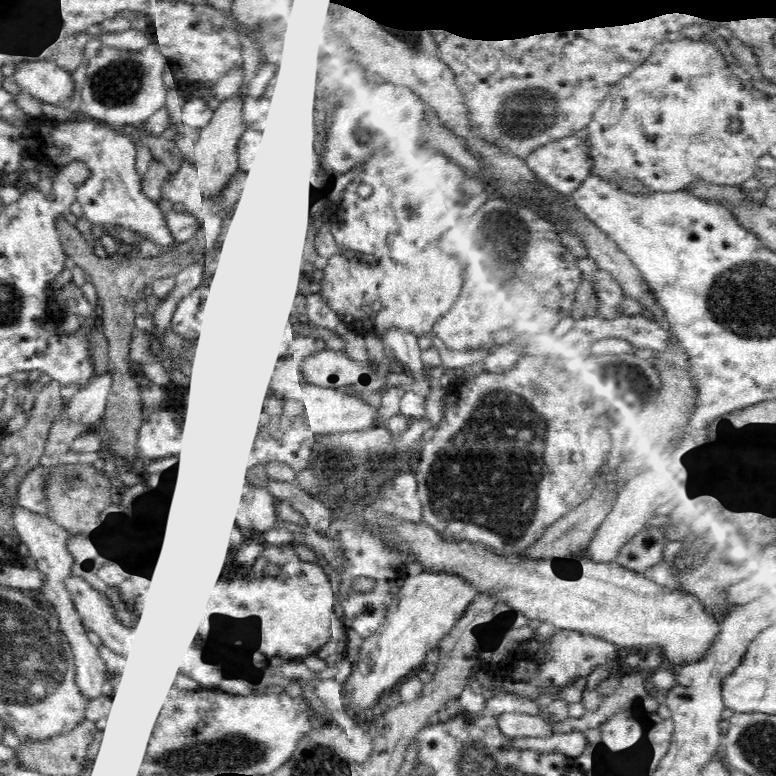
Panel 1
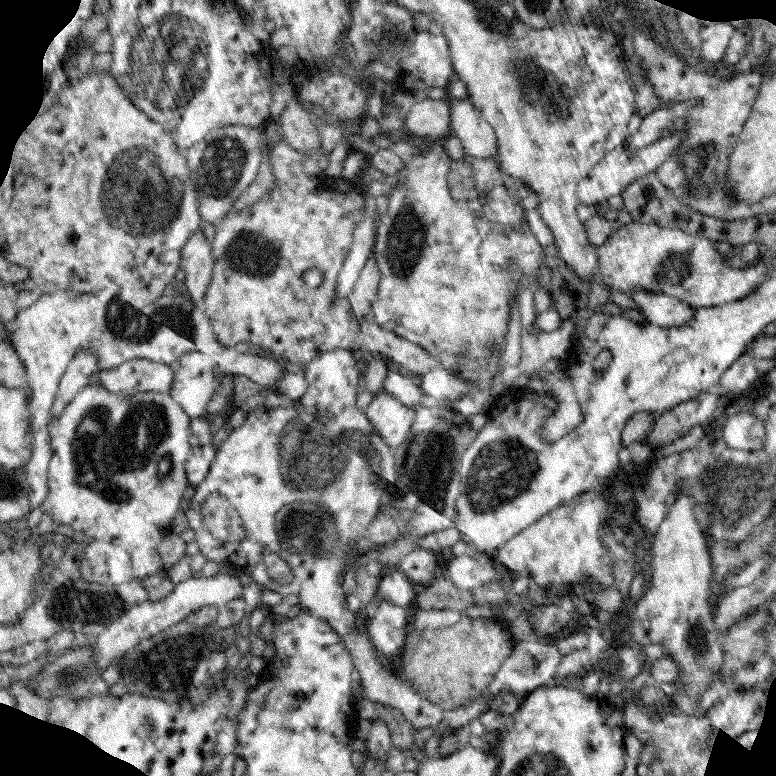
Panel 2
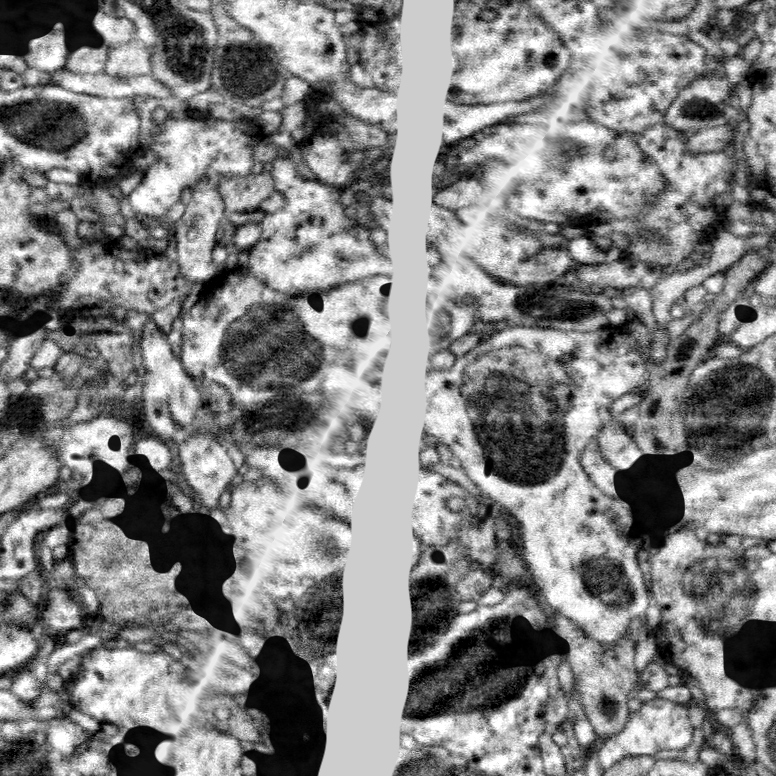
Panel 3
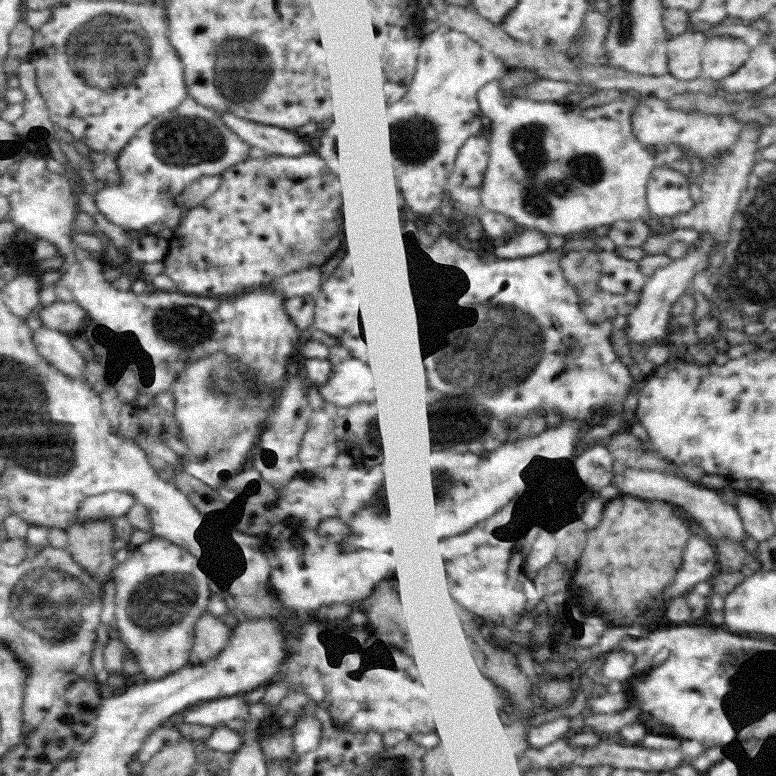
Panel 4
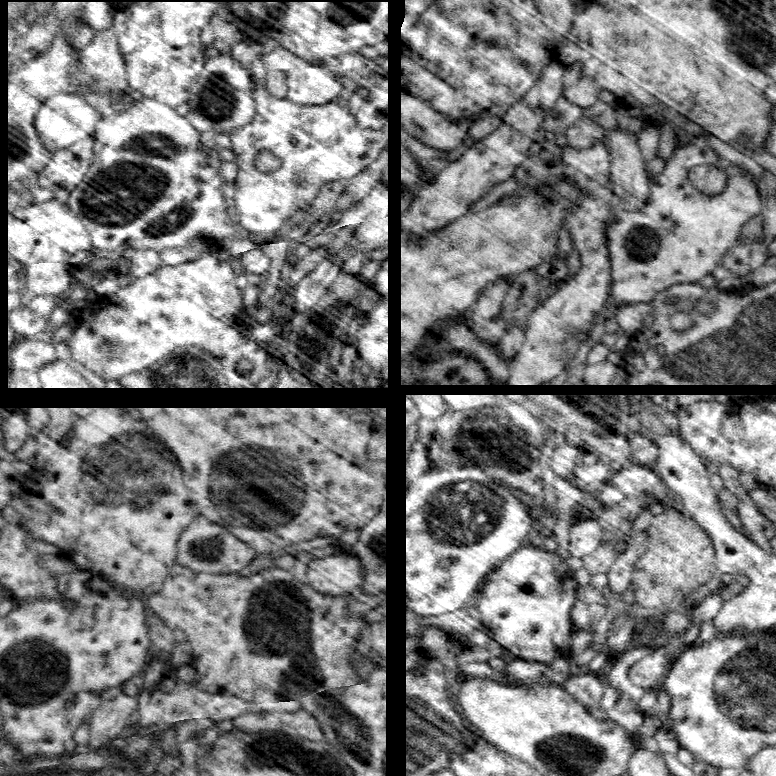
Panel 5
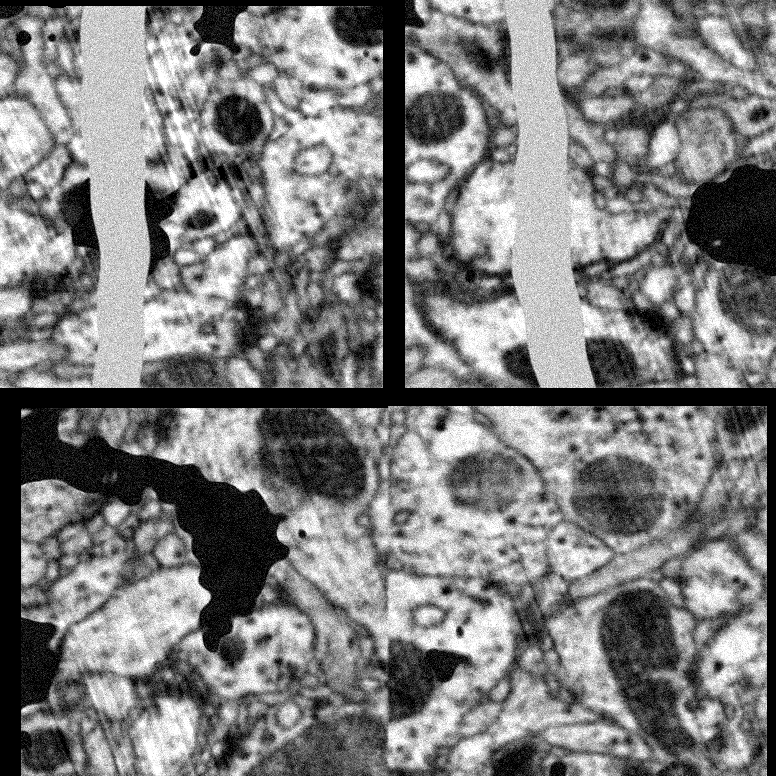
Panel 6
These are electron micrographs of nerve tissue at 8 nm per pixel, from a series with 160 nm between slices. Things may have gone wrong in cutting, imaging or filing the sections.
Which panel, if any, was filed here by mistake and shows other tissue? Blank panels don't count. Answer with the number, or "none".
none

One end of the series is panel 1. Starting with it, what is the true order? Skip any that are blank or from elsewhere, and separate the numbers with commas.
1, 6, 5, 2, 4, 3

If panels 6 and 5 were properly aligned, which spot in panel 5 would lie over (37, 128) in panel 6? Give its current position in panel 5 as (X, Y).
(74, 118)

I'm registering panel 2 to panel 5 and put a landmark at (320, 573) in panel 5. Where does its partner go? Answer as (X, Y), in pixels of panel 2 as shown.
(205, 281)

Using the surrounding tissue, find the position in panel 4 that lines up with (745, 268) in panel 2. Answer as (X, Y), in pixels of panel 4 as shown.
(133, 679)

